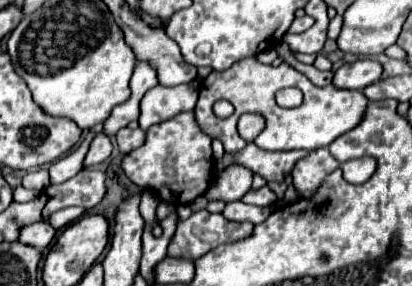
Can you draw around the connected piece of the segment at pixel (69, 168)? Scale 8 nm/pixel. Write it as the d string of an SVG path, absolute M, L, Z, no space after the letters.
M89 131L87 137L83 139L83 143L79 145L79 149L75 149L73 153L69 153L69 155L65 155L49 165L49 175L51 175L53 185L65 183L67 179L71 179L73 175L77 175L83 169L83 159L85 159L87 149L89 149L95 135L97 135L97 131Z

